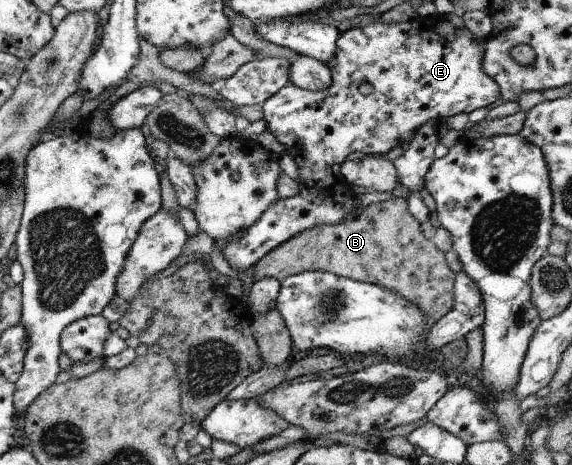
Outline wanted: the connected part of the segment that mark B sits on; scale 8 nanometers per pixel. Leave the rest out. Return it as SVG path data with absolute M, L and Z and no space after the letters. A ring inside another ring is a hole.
M393 196L393 199L388 199L382 202L375 201L368 206L359 206L358 208L353 209L353 213L351 215L347 215L347 217L345 217L343 221L337 223L337 225L317 225L317 227L311 227L311 229L297 233L297 235L290 237L287 239L287 241L280 243L277 247L274 247L271 251L268 251L263 257L261 257L261 259L258 259L254 263L252 281L259 281L259 279L265 278L283 281L285 277L301 273L302 271L327 271L329 273L333 273L333 275L355 279L356 281L381 285L381 287L385 287L385 289L389 289L389 291L393 291L393 293L401 295L401 297L409 301L411 305L415 305L415 307L417 307L417 309L419 309L419 311L421 311L425 317L429 317L429 321L434 324L452 307L454 273L451 271L451 269L449 269L447 263L445 263L445 259L443 258L444 253L437 251L437 249L435 249L435 245L433 245L433 242L429 243L429 240L425 239L425 237L421 235L421 231L419 231L419 224L420 223L407 211L407 203L405 198L396 198Z

